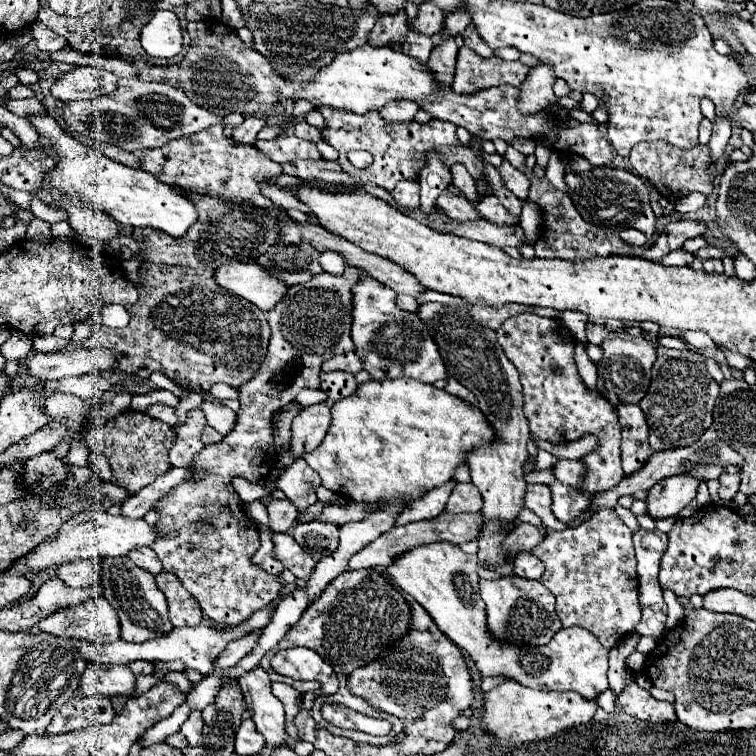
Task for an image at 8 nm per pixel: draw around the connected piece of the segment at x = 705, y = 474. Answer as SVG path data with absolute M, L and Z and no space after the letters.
M708 429L708 433L704 433L704 437L700 437L700 441L696 445L690 445L684 449L670 449L668 453L654 453L638 471L626 475L616 487L602 491L602 493L596 493L588 505L590 511L586 509L584 513L598 513L600 509L614 509L618 505L618 497L634 495L636 491L642 491L642 489L652 489L660 479L670 477L670 475L696 473L696 477L700 477L700 479L716 479L724 473L724 469L722 469L724 463L732 463L732 465L740 467L740 461L742 461L740 455L732 447L728 447L724 441L720 441L716 437L716 433L712 433L712 429Z

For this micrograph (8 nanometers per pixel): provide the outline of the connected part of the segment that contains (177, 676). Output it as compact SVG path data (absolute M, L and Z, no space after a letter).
M168 673L164 679L170 681L170 683L174 683L174 685L178 685L180 689L184 689L184 693L190 693L190 689L194 687L182 673Z

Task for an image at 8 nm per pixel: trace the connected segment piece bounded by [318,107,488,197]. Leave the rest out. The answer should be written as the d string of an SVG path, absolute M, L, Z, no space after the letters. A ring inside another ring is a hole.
M320 107L318 109L326 121L326 127L322 129L322 137L326 143L330 143L334 149L338 149L340 157L336 159L336 163L342 167L344 173L348 173L352 179L364 181L364 183L374 183L378 187L384 187L386 191L392 191L396 187L398 181L408 179L408 181L418 181L418 173L424 167L424 161L428 157L430 151L436 151L436 155L440 157L440 161L444 161L444 165L452 167L456 163L462 163L468 173L474 177L476 181L476 189L478 189L478 197L484 197L488 193L488 183L484 179L484 167L480 157L476 157L472 153L472 149L468 145L462 145L456 137L456 127L448 121L440 121L440 119L432 119L430 123L422 125L422 123L386 123L378 111L370 111L364 115L358 113L348 113L342 109L332 109L332 107ZM352 149L364 149L368 153L372 153L374 163L366 169L356 169L346 153Z

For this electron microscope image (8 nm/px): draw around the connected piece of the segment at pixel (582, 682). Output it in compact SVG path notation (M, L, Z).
M448 541L418 545L398 555L392 565L386 567L386 573L430 613L446 637L474 659L482 675L506 675L534 689L576 691L586 699L596 699L598 693L608 689L608 649L604 649L584 627L560 629L548 645L538 647L536 657L530 657L530 649L494 641L486 629L484 601L478 593L478 559L476 555L464 553L458 545Z

